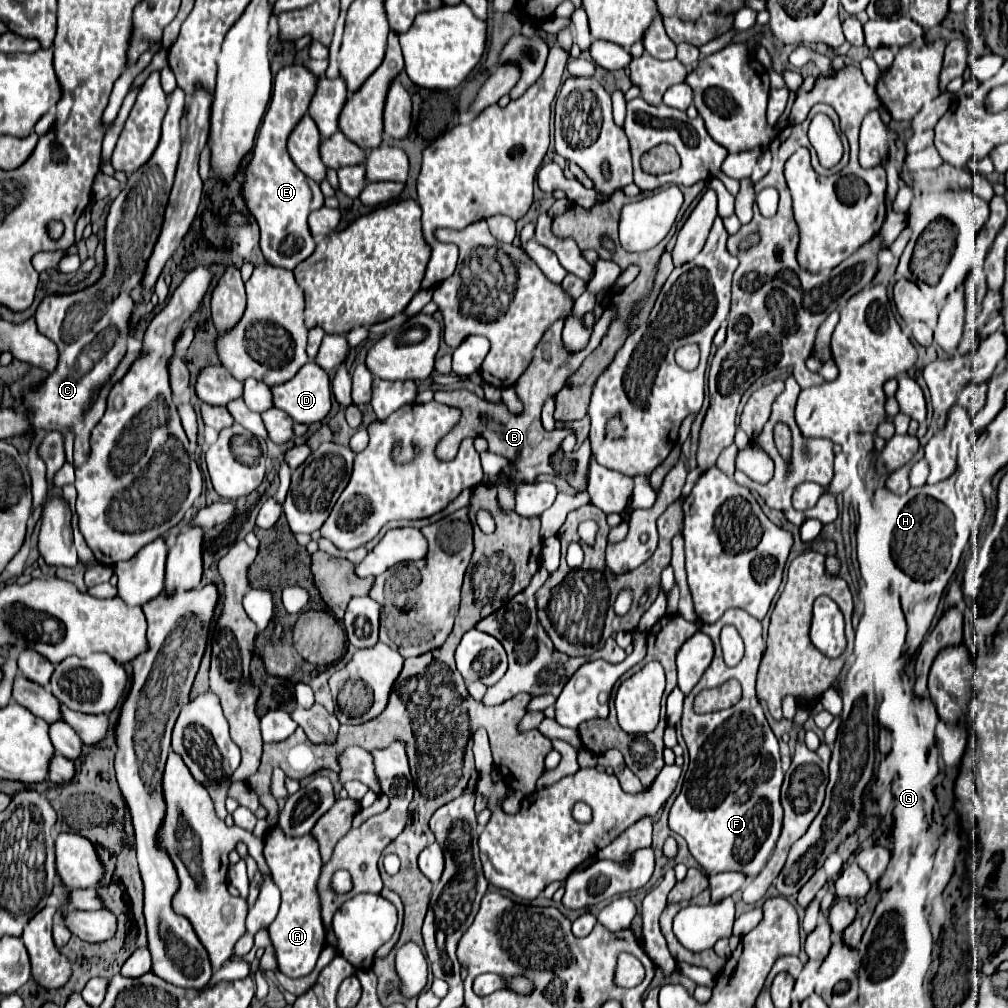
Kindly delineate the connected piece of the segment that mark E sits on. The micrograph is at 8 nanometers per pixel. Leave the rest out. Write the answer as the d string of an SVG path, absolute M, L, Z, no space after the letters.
M299 64L281 68L277 72L273 82L273 96L259 128L251 160L247 162L247 178L243 184L243 198L261 228L261 252L265 260L287 270L293 270L301 260L313 254L317 244L307 226L307 218L325 204L319 184L307 178L287 154L287 138L299 120L307 114L317 80L319 76Z

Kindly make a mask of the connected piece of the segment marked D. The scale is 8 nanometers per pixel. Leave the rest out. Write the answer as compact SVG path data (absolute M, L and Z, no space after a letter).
M307 362L295 378L273 390L273 402L295 422L321 422L331 410L331 378L315 362Z

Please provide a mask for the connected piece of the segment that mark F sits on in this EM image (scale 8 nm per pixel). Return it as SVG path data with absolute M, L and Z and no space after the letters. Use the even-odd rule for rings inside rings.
M733 608L727 610L719 622L705 624L703 632L715 642L715 658L693 692L685 698L681 732L689 748L691 762L689 770L685 772L681 794L671 806L669 828L687 840L693 858L705 868L707 876L727 870L739 870L745 872L751 880L767 864L771 850L775 848L775 842L779 838L783 820L783 808L779 802L783 782L779 742L763 714L755 690L759 662L765 650L763 626L745 610ZM725 624L733 624L745 642L745 656L733 668L723 662L719 644L719 632ZM731 678L739 680L743 686L741 700L725 710L695 714L695 696L701 690L717 688Z

